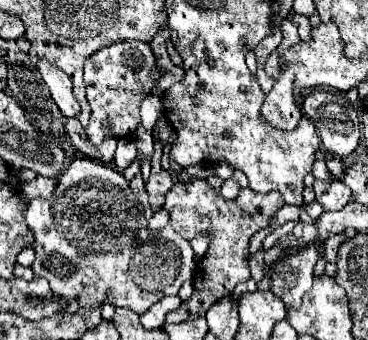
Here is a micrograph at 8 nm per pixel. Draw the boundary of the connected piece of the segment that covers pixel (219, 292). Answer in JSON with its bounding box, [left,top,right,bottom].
[165,178,283,324]

